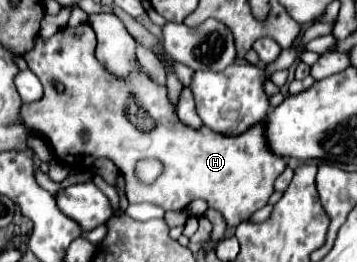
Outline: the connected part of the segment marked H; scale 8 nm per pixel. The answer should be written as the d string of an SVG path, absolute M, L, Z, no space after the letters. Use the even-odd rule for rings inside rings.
M82 23L76 29L64 27L50 39L36 37L34 49L24 55L24 61L44 85L44 97L36 103L24 105L22 119L30 131L36 131L50 141L56 157L64 157L64 155L74 155L74 157L90 155L92 159L108 157L116 163L118 171L126 177L126 195L130 203L146 201L162 207L164 211L170 211L170 209L184 209L192 199L200 197L208 203L208 207L222 213L226 225L230 227L236 227L242 221L250 221L250 217L268 203L270 195L274 193L274 181L284 171L286 161L282 157L276 157L268 149L266 137L262 133L262 123L250 127L246 133L238 137L224 137L208 127L194 131L180 123L178 115L174 113L174 107L166 97L166 87L150 81L144 75L142 77L132 75L128 81L120 81L112 77L96 61L94 49L96 49L96 35L88 23ZM56 83L64 85L64 93L56 91ZM142 159L158 159L164 167L162 175L152 185L142 183L136 177L136 163Z

